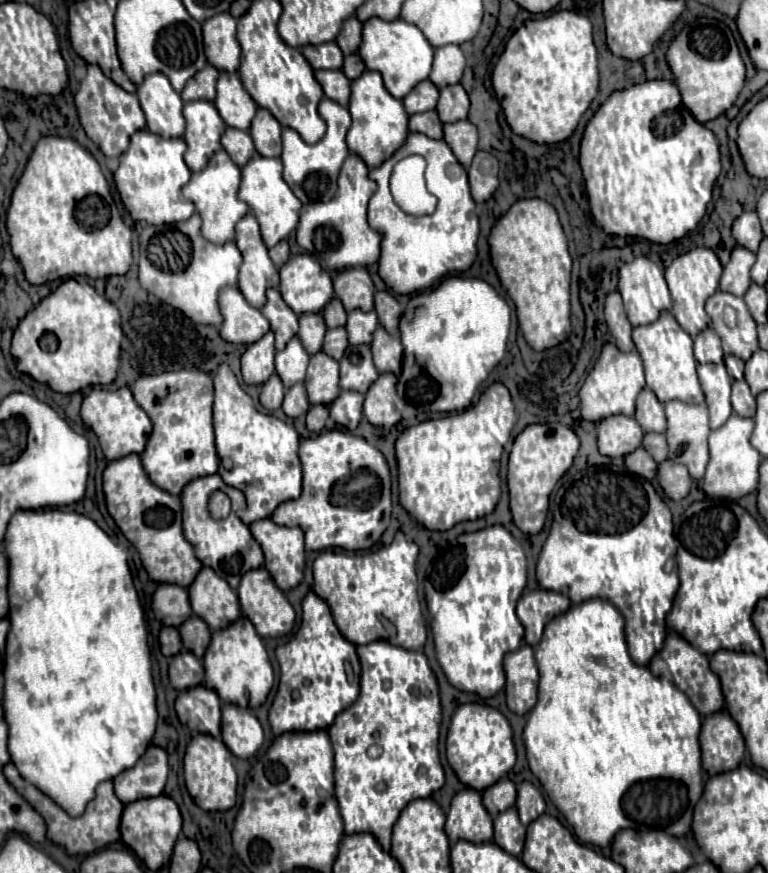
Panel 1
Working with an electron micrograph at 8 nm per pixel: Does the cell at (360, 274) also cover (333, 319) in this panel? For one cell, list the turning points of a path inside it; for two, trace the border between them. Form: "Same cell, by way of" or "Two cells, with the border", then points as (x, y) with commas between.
Two cells, with the border (335, 297), (338, 298), (340, 302), (342, 302), (343, 307), (346, 309), (347, 313)

